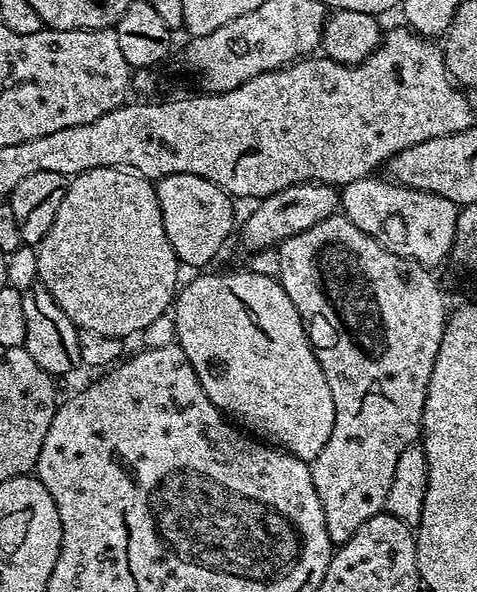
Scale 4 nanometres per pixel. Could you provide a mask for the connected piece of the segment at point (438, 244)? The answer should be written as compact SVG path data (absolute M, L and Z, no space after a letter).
M369 175L356 182L341 185L341 215L347 216L352 226L364 230L364 234L380 242L380 246L384 246L392 254L427 266L435 266L442 259L445 261L454 248L459 205L431 192L405 188L386 178L374 179L378 178Z

